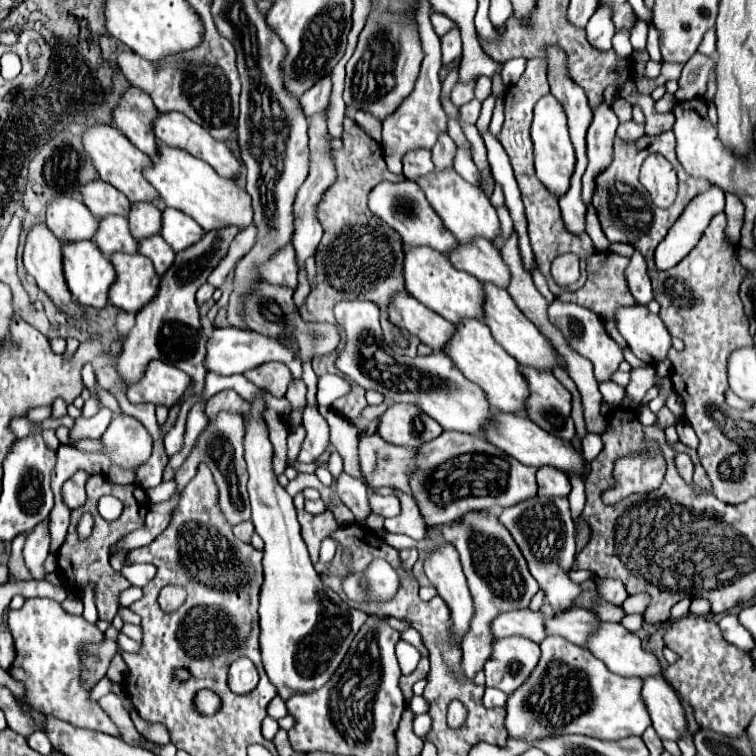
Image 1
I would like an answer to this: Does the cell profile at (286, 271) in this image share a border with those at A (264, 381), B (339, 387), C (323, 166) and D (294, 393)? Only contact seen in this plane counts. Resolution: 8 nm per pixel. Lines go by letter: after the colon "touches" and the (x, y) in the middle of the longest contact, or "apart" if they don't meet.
A: apart
B: apart
C: touches (295, 255)
D: apart

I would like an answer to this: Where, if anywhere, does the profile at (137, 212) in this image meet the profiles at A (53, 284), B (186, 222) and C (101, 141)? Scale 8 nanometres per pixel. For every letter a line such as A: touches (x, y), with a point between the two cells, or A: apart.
A: apart
B: touches (161, 221)
C: touches (145, 202)

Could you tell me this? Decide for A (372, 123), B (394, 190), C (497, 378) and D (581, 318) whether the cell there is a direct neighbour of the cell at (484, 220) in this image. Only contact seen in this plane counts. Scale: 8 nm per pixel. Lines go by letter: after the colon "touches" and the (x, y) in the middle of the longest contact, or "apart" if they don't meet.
A: apart
B: touches (436, 212)
C: apart
D: apart

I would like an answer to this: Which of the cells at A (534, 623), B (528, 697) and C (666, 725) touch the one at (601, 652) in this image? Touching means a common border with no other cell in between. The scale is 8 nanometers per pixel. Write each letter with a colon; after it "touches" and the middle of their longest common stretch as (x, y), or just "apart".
A: apart
B: touches (608, 667)
C: touches (652, 676)

